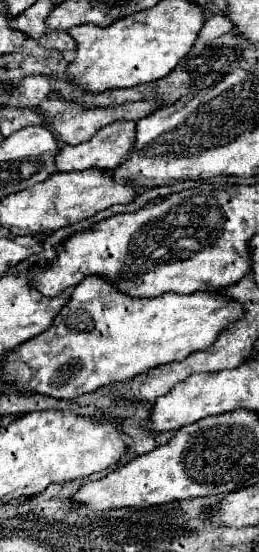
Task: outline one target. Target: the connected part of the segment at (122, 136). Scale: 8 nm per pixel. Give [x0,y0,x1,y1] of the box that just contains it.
[54,123,134,171]

